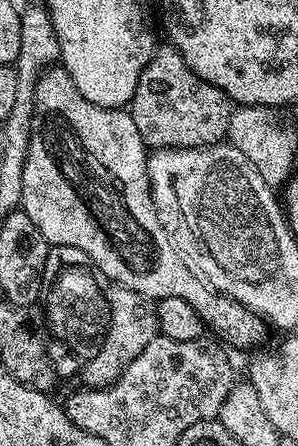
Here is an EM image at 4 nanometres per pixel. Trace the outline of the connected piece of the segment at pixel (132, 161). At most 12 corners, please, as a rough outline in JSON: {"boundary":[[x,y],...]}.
{"boundary":[[35,85],[21,209],[228,347],[268,323],[169,240],[131,113]]}

